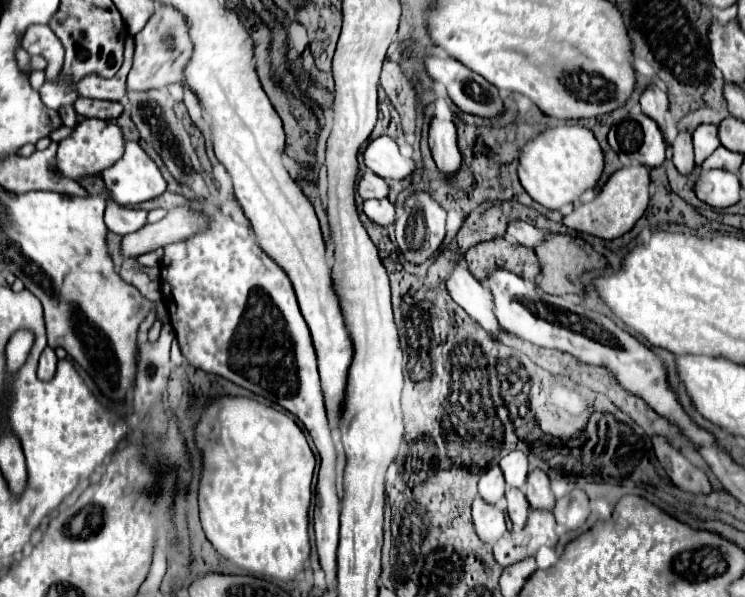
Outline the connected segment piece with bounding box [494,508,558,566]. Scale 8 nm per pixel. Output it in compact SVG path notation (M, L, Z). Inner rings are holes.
M532 508L521 532L508 531L494 544L494 556L498 564L514 564L526 556L536 556L541 546L557 544L555 526L552 512Z

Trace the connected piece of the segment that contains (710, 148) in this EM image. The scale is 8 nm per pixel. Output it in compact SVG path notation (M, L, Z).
M716 124L698 126L692 134L692 142L694 142L694 152L696 152L696 164L700 166L720 146L718 126Z

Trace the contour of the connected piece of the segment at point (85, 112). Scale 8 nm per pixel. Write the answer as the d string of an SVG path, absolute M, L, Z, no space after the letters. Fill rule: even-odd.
M78 98L74 102L74 108L78 114L86 118L102 118L102 120L118 118L124 110L120 102L104 102L104 100L90 100L90 98Z

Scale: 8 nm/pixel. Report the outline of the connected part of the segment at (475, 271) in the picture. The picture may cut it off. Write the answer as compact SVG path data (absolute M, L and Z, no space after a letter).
M494 238L488 242L480 242L466 252L466 262L474 278L480 282L488 278L488 272L494 268L502 268L522 276L524 280L536 282L540 274L540 264L532 248L514 246L506 238Z

